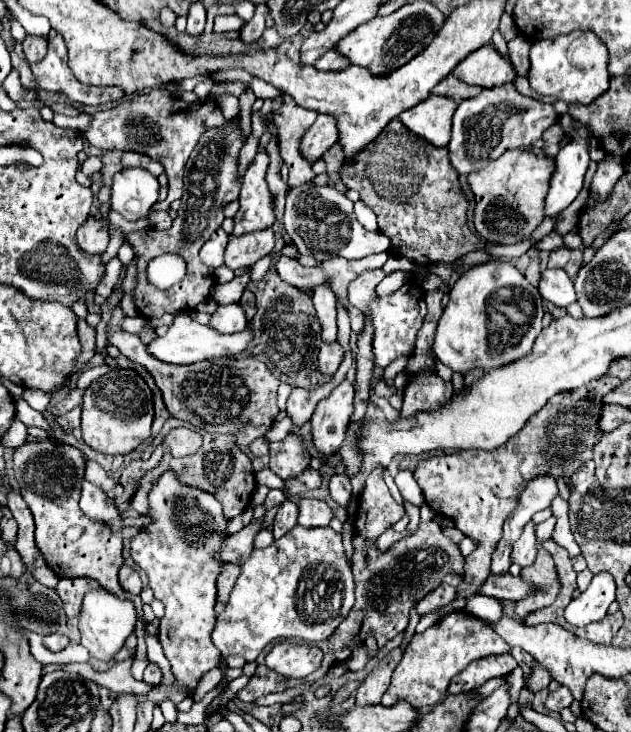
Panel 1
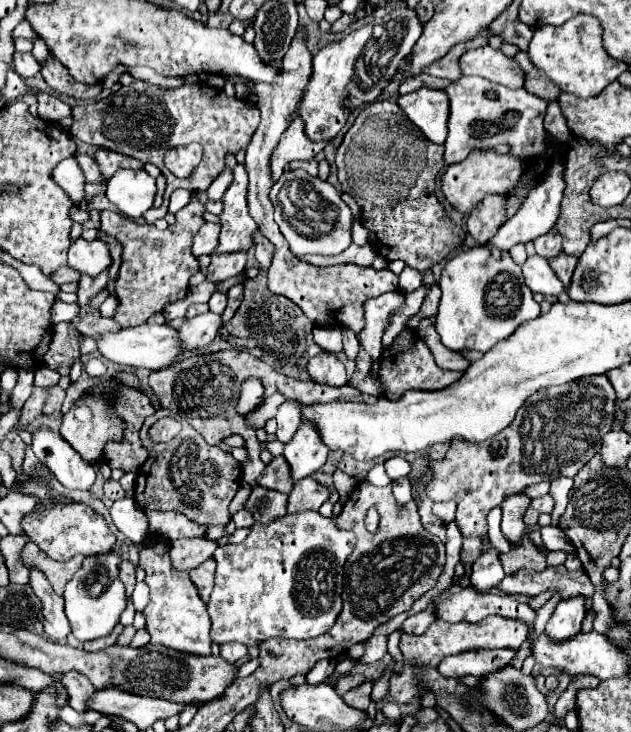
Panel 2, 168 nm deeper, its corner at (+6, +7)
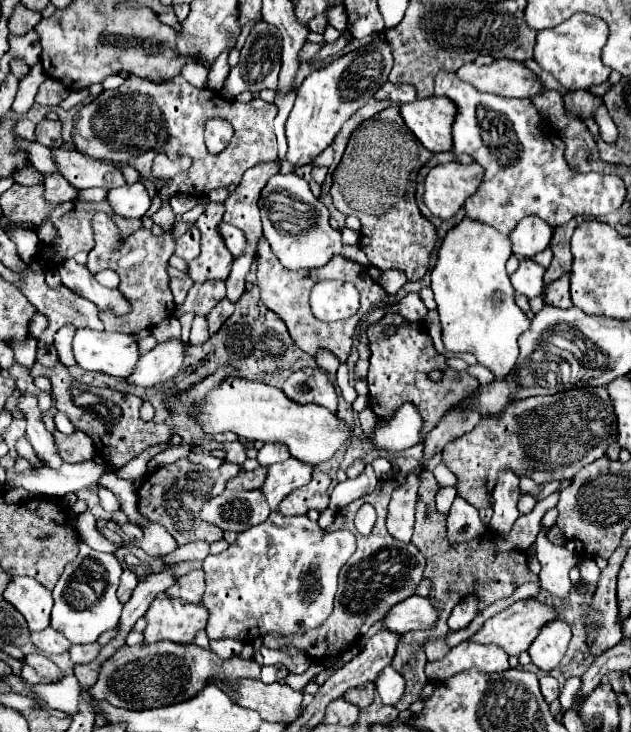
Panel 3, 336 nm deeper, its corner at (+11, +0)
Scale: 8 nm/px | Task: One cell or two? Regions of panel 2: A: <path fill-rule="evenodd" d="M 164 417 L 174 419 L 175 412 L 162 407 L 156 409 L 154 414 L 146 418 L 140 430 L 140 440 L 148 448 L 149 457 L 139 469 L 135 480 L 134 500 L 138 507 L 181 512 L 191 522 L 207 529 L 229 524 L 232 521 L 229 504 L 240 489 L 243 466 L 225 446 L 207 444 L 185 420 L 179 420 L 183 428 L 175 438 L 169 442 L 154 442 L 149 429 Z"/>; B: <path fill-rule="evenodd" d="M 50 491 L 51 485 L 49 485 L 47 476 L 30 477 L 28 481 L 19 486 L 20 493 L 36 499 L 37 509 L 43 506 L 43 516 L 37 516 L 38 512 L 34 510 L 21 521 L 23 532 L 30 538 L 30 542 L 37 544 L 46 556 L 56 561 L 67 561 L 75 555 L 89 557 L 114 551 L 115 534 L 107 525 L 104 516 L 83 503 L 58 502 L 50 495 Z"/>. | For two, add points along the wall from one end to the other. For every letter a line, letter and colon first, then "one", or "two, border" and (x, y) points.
A: one
B: one

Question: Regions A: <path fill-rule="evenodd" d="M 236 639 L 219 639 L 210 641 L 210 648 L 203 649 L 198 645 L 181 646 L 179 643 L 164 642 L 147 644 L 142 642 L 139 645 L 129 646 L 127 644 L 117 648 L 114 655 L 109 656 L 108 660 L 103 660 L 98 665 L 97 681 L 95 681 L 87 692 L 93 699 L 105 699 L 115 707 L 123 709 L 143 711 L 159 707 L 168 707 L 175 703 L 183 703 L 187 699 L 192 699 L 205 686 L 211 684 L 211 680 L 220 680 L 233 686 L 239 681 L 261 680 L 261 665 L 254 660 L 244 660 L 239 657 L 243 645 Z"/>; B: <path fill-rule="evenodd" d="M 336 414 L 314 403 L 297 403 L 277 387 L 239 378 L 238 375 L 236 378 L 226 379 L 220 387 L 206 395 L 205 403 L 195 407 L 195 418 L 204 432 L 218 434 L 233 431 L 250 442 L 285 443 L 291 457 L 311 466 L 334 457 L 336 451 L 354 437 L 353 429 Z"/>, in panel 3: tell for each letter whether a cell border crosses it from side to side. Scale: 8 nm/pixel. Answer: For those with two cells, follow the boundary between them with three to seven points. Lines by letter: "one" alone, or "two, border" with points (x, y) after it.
A: two, border (209, 649), (221, 658), (238, 656)
B: one

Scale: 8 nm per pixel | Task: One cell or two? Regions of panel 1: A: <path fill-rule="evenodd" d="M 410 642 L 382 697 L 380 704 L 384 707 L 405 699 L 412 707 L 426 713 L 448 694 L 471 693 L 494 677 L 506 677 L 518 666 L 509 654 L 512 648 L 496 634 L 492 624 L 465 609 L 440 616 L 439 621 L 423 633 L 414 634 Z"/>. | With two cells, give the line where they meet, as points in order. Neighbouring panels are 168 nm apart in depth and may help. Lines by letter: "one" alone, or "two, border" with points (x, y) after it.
A: two, border (508, 654), (494, 654), (473, 660), (450, 681), (447, 687), (448, 693)

